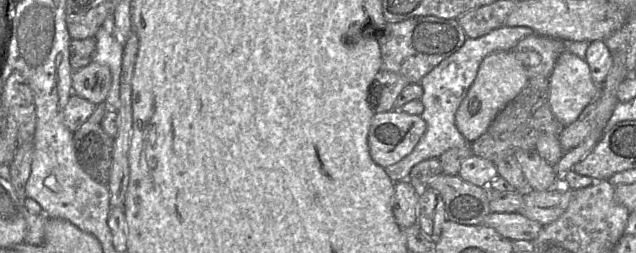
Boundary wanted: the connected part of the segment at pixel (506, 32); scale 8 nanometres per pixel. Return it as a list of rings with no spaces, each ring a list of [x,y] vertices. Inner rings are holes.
[[[502,26],[479,38],[467,38],[458,51],[443,60],[423,77],[419,83],[424,90],[421,98],[424,111],[421,117],[427,124],[427,130],[415,149],[408,156],[394,165],[385,168],[387,174],[394,183],[408,180],[412,168],[422,161],[432,158],[439,159],[442,154],[452,148],[469,147],[471,143],[469,143],[456,128],[455,115],[476,79],[482,61],[491,53],[512,51],[522,39],[534,34],[536,34],[534,30],[529,27]]]

